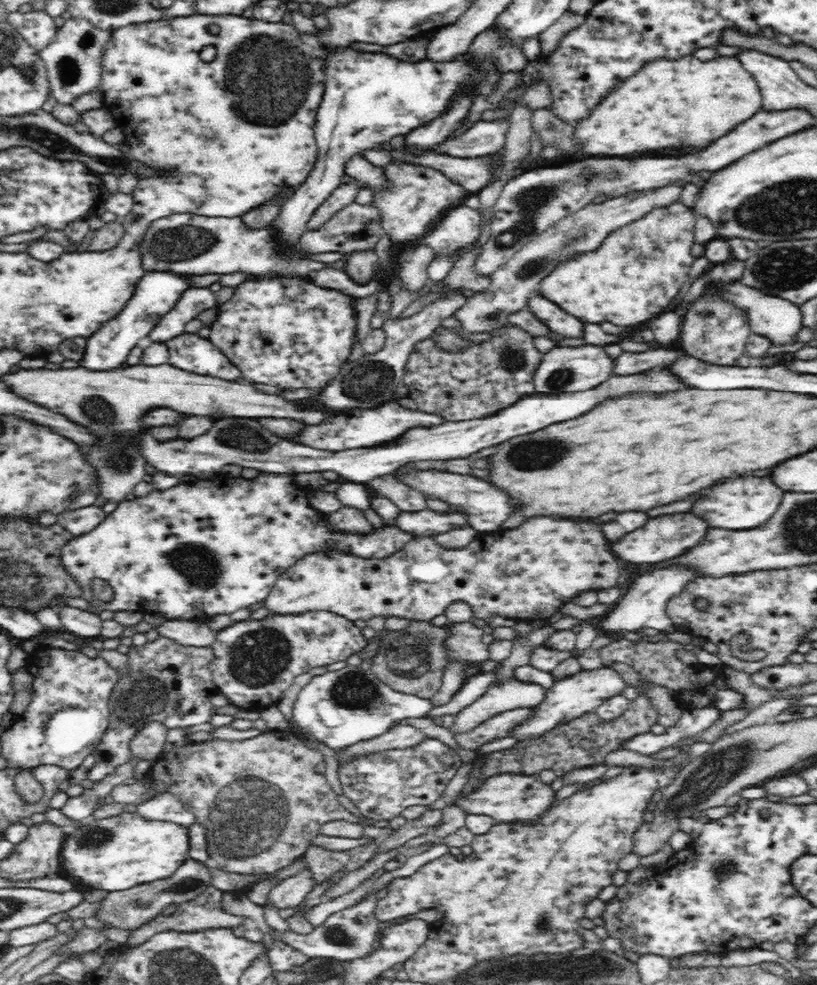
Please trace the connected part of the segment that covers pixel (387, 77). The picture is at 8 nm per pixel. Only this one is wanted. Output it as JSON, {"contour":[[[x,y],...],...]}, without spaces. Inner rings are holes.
{"contour":[[[354,50],[335,53],[327,59],[327,72],[325,73],[324,99],[317,113],[314,126],[317,155],[312,172],[303,184],[300,184],[290,199],[288,199],[276,220],[271,224],[276,227],[278,237],[282,243],[298,241],[301,234],[307,230],[306,224],[312,218],[314,211],[332,194],[332,191],[342,185],[344,174],[347,172],[346,164],[361,155],[364,151],[382,149],[394,136],[406,136],[416,128],[432,123],[432,120],[440,119],[448,113],[455,104],[457,97],[467,94],[472,99],[482,96],[488,99],[492,97],[498,84],[503,83],[503,75],[499,64],[483,60],[479,56],[471,56],[465,53],[454,60],[436,62],[420,56],[417,59],[402,60],[384,53],[357,52]]]}

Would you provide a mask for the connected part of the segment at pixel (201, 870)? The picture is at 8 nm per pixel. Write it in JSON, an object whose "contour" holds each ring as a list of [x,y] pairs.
{"contour":[[[189,858],[172,876],[164,878],[164,880],[154,880],[154,882],[146,884],[137,884],[126,890],[107,892],[106,897],[99,901],[100,908],[94,918],[104,922],[108,928],[115,927],[132,932],[141,924],[147,923],[152,917],[160,914],[166,906],[190,902],[190,900],[198,898],[200,894],[204,894],[206,888],[211,886],[209,882],[212,882],[212,878],[214,878],[210,864],[211,862]]]}

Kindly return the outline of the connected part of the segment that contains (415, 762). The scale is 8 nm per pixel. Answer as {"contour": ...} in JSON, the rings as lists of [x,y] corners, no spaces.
{"contour":[[[426,738],[412,748],[404,750],[388,750],[384,752],[373,753],[368,758],[358,758],[356,762],[350,762],[348,766],[338,767],[338,778],[341,783],[343,794],[346,795],[364,817],[372,820],[392,820],[396,816],[401,816],[402,812],[415,805],[430,806],[434,804],[457,770],[462,766],[462,759],[458,753],[448,745],[438,739]]]}

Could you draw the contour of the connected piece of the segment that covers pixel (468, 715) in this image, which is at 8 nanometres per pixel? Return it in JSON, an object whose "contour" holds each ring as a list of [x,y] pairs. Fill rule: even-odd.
{"contour":[[[508,677],[492,685],[486,694],[465,706],[454,715],[448,732],[456,736],[462,732],[472,732],[492,716],[516,708],[532,708],[544,700],[547,688],[534,682],[526,682]]]}

